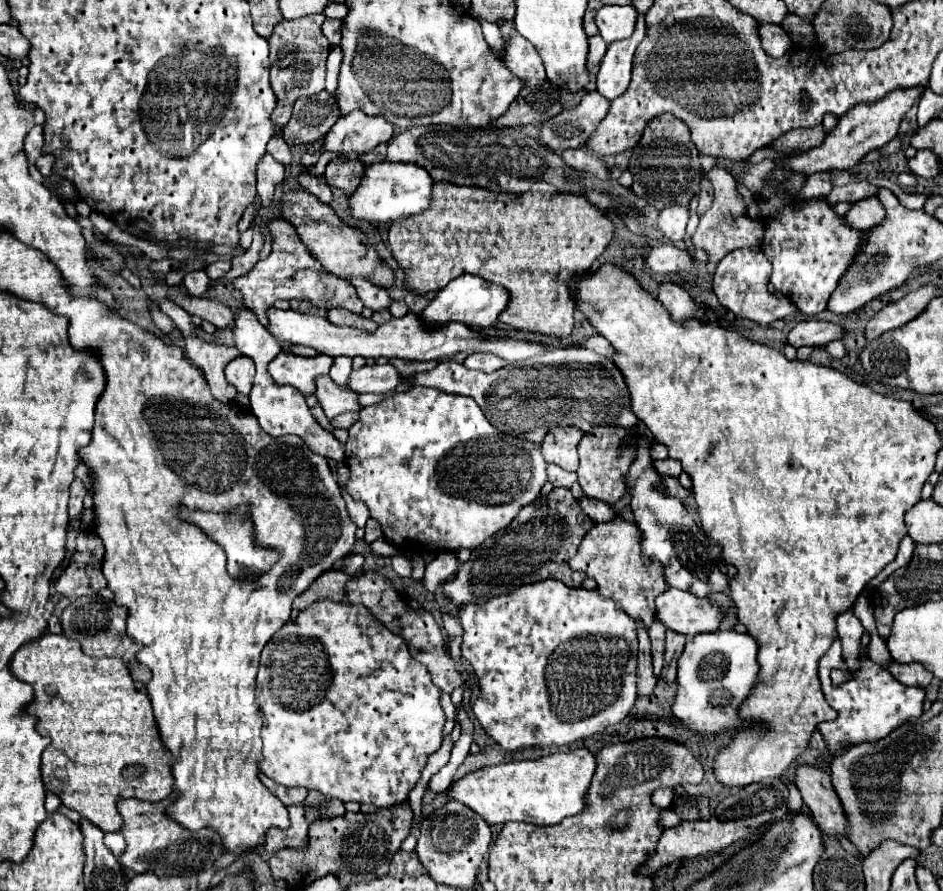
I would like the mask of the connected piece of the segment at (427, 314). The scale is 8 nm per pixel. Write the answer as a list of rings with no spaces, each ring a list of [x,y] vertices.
[[[460,275],[458,279],[450,281],[444,289],[438,291],[438,295],[430,301],[430,305],[418,315],[422,325],[426,327],[442,327],[448,323],[466,323],[474,329],[492,327],[498,321],[498,315],[508,305],[508,291],[500,285],[488,283],[476,275]]]

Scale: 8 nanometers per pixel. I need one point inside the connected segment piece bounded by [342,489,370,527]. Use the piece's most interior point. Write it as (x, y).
(358, 511)

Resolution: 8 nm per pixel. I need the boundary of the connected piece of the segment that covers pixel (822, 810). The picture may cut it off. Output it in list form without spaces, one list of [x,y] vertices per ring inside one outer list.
[[[802,765],[796,771],[796,787],[802,793],[804,805],[810,809],[814,823],[826,833],[834,837],[846,837],[848,819],[842,809],[840,797],[836,795],[830,775]]]

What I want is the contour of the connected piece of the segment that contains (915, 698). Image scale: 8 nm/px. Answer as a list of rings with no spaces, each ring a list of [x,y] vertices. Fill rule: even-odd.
[[[838,639],[832,643],[830,651],[820,661],[822,691],[826,695],[826,701],[838,711],[836,721],[820,723],[820,727],[818,727],[832,753],[842,751],[844,743],[858,745],[858,743],[866,743],[866,741],[878,741],[878,739],[886,737],[890,731],[894,731],[902,721],[922,715],[924,689],[902,685],[886,669],[880,669],[878,665],[874,665],[868,657],[862,659],[862,667],[860,667],[860,671],[856,671],[854,679],[842,683],[838,689],[832,687],[830,669],[846,669],[842,653],[840,653],[840,641]]]

